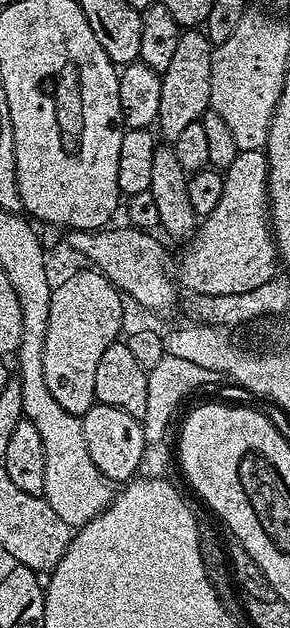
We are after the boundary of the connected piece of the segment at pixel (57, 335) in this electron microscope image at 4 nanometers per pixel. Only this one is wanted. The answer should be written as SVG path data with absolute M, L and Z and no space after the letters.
M85 267L54 286L50 322L43 351L47 389L65 411L81 416L96 404L95 374L99 358L113 344L123 325L124 296L103 274Z

